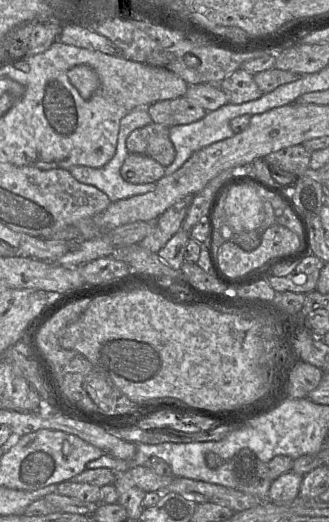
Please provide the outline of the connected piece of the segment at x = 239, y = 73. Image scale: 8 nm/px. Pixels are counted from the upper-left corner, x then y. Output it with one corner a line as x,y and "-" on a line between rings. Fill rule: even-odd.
239,68
221,82
221,89
230,104
241,104
260,98
263,93
257,86
254,75

